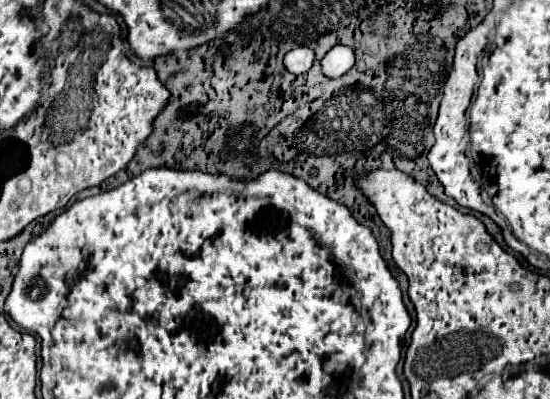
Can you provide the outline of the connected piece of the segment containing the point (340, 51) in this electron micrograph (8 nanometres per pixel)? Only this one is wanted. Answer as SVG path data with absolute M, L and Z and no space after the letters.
M335 46L321 58L321 72L327 78L339 78L355 64L355 52L349 46Z

